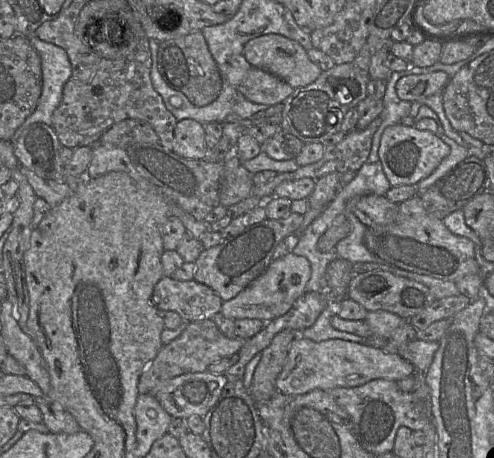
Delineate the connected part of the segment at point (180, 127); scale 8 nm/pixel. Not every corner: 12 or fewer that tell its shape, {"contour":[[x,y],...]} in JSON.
{"contour":[[178,121],[172,151],[188,159],[208,157],[204,126]]}

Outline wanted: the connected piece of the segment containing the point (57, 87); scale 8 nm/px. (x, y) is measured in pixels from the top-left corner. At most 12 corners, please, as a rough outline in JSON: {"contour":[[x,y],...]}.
{"contour":[[27,38],[41,58],[42,92],[17,132],[36,122],[50,125],[72,74],[64,49]]}

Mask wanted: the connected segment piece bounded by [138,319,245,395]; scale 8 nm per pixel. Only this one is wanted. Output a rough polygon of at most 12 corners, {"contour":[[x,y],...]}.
{"contour":[[213,319],[185,323],[141,374],[139,394],[237,354]]}

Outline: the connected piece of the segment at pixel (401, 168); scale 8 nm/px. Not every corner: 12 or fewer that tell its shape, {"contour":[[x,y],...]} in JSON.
{"contour":[[402,123],[384,130],[379,161],[391,187],[430,176],[450,147]]}

